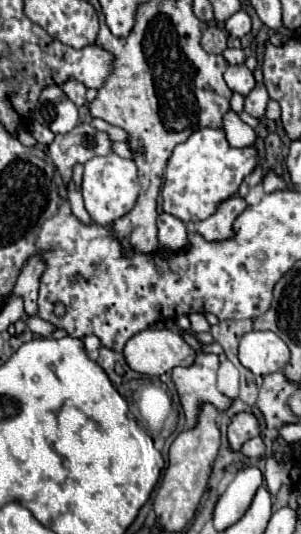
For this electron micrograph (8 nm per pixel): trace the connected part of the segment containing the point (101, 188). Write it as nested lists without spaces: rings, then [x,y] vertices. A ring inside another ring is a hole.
[[[115,153],[111,155],[97,155],[95,159],[89,159],[83,169],[83,183],[81,183],[81,195],[85,199],[85,209],[91,215],[91,221],[97,225],[111,225],[115,219],[123,217],[137,201],[139,195],[139,179],[137,179],[137,167],[131,159],[123,159]]]

